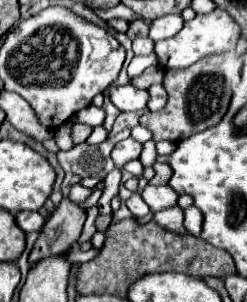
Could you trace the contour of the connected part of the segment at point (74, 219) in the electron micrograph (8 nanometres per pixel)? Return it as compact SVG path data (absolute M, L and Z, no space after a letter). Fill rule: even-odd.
M62 198L60 206L52 214L52 218L44 224L28 262L34 266L36 262L52 256L62 256L78 244L82 224L86 220L86 212L82 212L74 202Z

